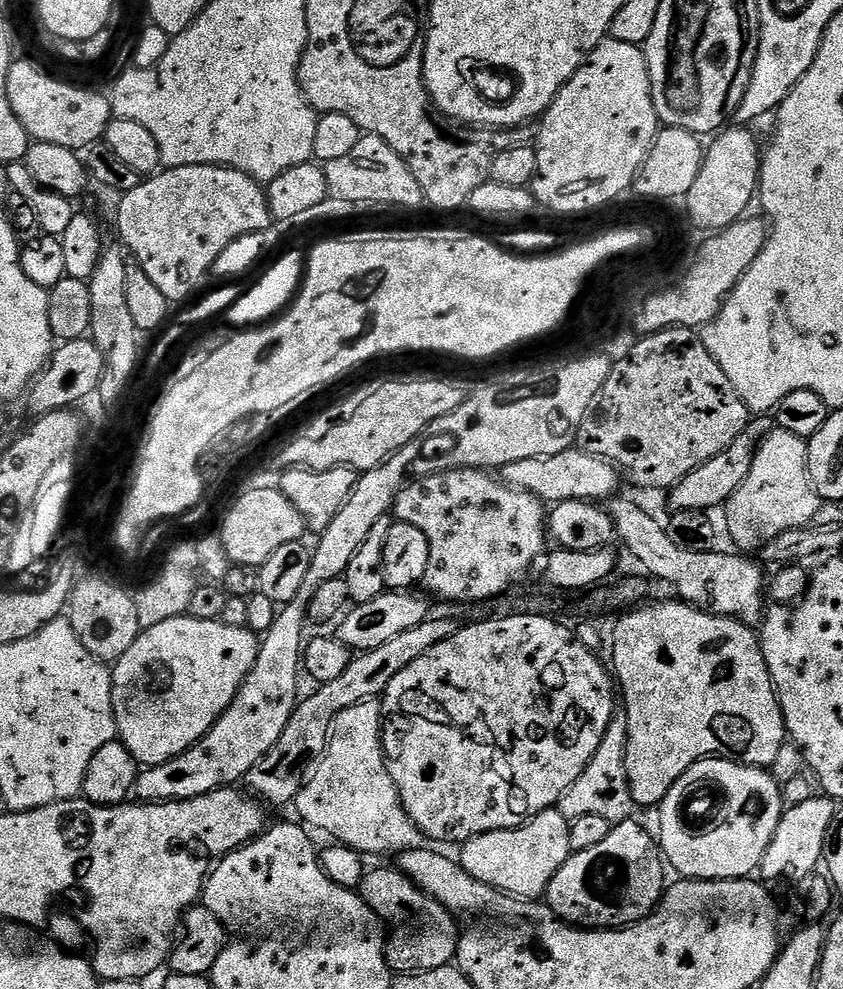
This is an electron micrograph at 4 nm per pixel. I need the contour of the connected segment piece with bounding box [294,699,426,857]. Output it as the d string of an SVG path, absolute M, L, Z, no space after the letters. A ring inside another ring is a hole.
M375 699L342 710L332 724L320 765L303 781L294 799L296 812L309 829L332 836L333 841L372 856L392 856L419 848L425 836L400 805L400 795L384 758L382 708Z

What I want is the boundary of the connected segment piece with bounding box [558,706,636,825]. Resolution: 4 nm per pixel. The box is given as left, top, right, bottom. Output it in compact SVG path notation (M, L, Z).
M618 706L612 713L610 726L606 734L600 740L598 750L594 758L587 764L577 782L571 786L563 798L560 799L558 811L569 820L569 822L585 817L586 814L597 815L606 818L612 825L620 824L631 819L636 810L633 796L630 794L629 780L626 778L625 748L628 741L629 719L622 706Z

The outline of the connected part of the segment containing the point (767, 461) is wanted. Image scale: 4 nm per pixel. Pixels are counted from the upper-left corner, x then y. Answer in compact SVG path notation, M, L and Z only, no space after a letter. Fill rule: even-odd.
M773 427L761 441L750 474L726 503L728 532L740 550L759 549L784 531L807 528L817 519L822 501L808 473L808 440Z

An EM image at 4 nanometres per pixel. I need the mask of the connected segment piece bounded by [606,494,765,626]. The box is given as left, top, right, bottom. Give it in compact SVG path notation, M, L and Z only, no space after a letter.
M617 494L607 501L606 507L612 519L612 530L617 541L624 543L624 548L649 572L660 580L665 580L670 587L676 588L681 601L701 609L714 616L728 616L743 621L745 624L755 625L764 614L763 567L759 561L755 562L746 557L749 555L733 552L728 554L713 550L711 552L697 552L682 550L670 542L667 531L648 512L643 512L632 500L627 500L623 494Z

